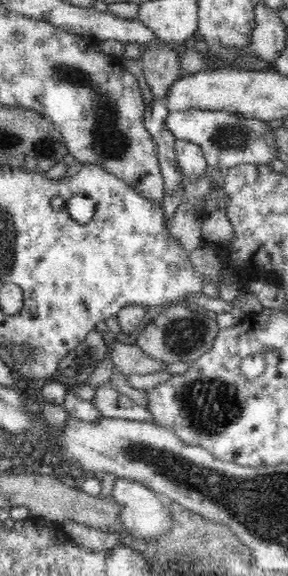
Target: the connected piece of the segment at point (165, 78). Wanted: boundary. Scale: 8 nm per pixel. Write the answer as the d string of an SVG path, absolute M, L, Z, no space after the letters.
M164 41L149 44L141 50L141 63L154 98L164 101L170 87L183 76L177 52L171 44Z

